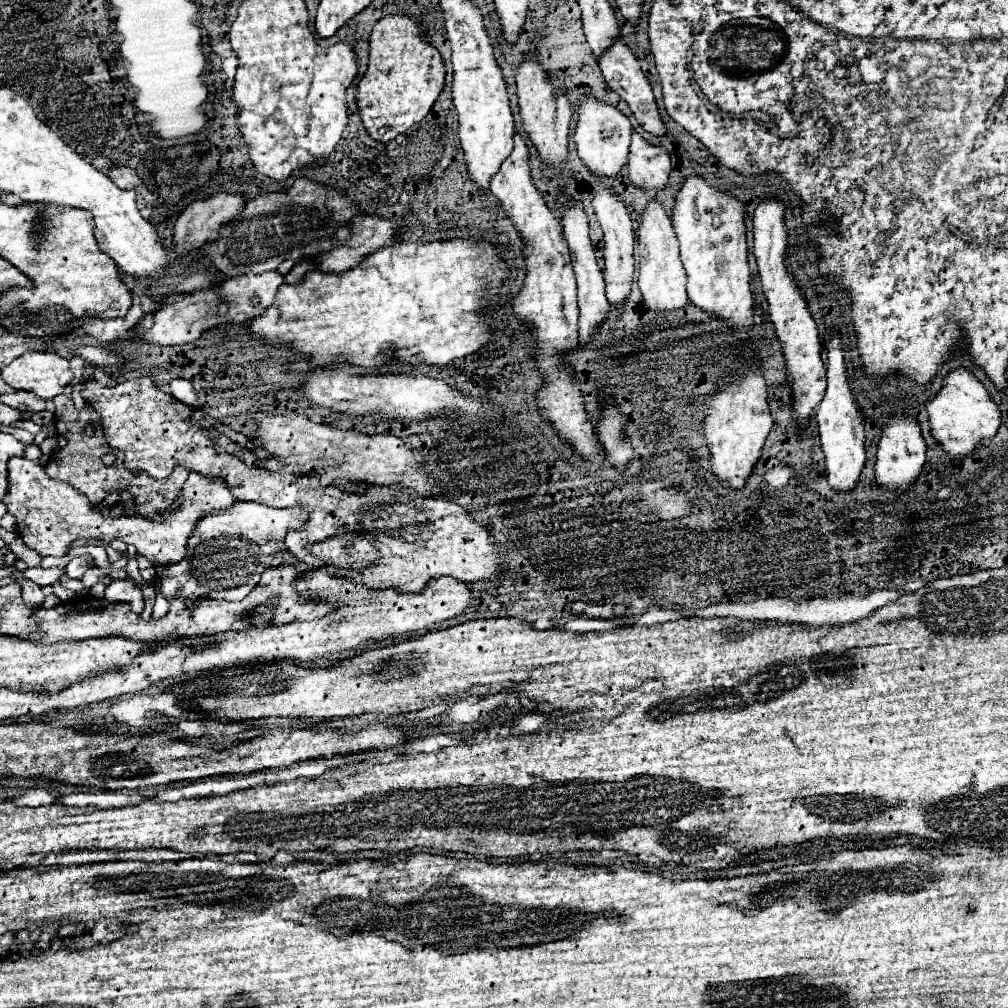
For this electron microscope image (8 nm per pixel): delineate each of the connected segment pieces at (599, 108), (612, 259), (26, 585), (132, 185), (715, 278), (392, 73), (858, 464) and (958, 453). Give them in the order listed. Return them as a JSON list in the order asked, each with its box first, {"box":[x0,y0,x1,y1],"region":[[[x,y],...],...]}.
[{"box":[574,95,632,177],"region":[[[580,95],[576,99],[576,115],[578,115],[578,123],[574,129],[574,143],[580,159],[586,163],[590,171],[598,175],[604,177],[616,175],[626,165],[630,131],[632,131],[630,119],[624,113],[620,113],[614,105],[602,103],[602,99],[590,95]]]},{"box":[592,189,634,305],"region":[[[600,189],[594,193],[592,199],[592,207],[594,207],[594,215],[604,231],[604,281],[606,281],[606,297],[612,305],[620,305],[628,293],[630,293],[630,283],[632,283],[632,275],[634,275],[634,229],[632,229],[632,221],[630,221],[630,213],[626,209],[626,203],[622,201],[622,197],[612,191],[612,189]]]},{"box":[16,575,44,607],"region":[[[16,575],[16,579],[18,579],[18,583],[20,583],[20,587],[22,587],[22,597],[24,597],[24,601],[26,601],[26,605],[28,607],[40,607],[42,605],[42,601],[44,601],[44,595],[42,595],[42,589],[36,585],[36,583],[32,583],[30,579],[24,579],[24,577],[20,577],[20,575]]]},{"box":[108,165,144,191],"region":[[[124,165],[108,171],[108,177],[110,177],[118,187],[122,187],[122,189],[140,191],[140,189],[144,187],[144,183],[142,183],[142,179],[136,175],[136,171],[130,169],[130,167],[124,167]]]},{"box":[672,173,752,341],"region":[[[690,173],[674,193],[672,227],[680,243],[680,259],[688,277],[690,301],[722,319],[730,319],[738,331],[738,341],[750,337],[752,327],[752,293],[750,271],[746,261],[744,205],[726,191],[712,187],[704,177]]]},{"box":[356,17,444,143],"region":[[[382,17],[372,29],[368,71],[360,79],[356,93],[360,117],[370,137],[386,143],[422,121],[442,93],[444,75],[444,61],[438,49],[430,45],[412,17]]]},{"box":[816,327,866,491],"region":[[[838,327],[830,329],[830,341],[826,345],[828,361],[826,361],[826,391],[818,405],[816,419],[818,419],[818,433],[822,451],[826,455],[826,475],[828,483],[836,491],[848,491],[856,485],[860,471],[866,463],[864,453],[864,417],[856,403],[856,395],[850,389],[846,377],[846,363],[844,363],[844,347],[840,339]]]},{"box":[926,367,1000,457],"region":[[[956,367],[944,377],[942,389],[926,407],[930,417],[930,429],[934,439],[952,457],[964,457],[972,453],[980,443],[986,443],[996,435],[1000,427],[1000,409],[986,391],[986,387],[974,377],[970,369]]]}]

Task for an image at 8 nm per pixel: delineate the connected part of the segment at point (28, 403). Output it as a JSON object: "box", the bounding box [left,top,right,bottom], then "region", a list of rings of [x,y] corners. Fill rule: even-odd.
{"box":[2,391,44,411],"region":[[[10,391],[10,393],[4,393],[2,397],[4,403],[8,403],[10,407],[18,407],[22,411],[42,411],[44,409],[44,401],[38,399],[34,393],[28,393],[28,391]]]}

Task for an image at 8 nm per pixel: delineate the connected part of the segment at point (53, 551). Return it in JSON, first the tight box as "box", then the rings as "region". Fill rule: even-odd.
{"box":[2,457,236,563],"region":[[[12,457],[8,463],[8,481],[10,491],[2,499],[8,507],[8,513],[16,517],[16,531],[26,541],[30,549],[34,549],[40,557],[52,555],[62,557],[64,549],[74,539],[102,539],[104,543],[110,543],[114,537],[120,537],[124,543],[134,545],[140,555],[144,555],[152,563],[176,563],[186,557],[186,541],[192,535],[198,521],[218,509],[230,509],[236,499],[224,483],[224,479],[206,479],[206,475],[198,475],[196,471],[190,471],[184,487],[180,489],[178,499],[160,513],[160,521],[142,517],[142,515],[120,515],[110,517],[96,507],[92,507],[82,495],[82,491],[74,489],[72,485],[66,485],[64,481],[54,481],[46,475],[44,467],[38,461],[30,461],[26,457]]]}

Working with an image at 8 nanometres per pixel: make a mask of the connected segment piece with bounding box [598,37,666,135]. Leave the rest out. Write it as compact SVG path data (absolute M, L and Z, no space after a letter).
M614 39L612 45L602 53L602 59L598 59L600 63L600 69L602 69L602 75L608 83L608 87L612 91L616 91L632 109L634 117L638 119L638 123L644 127L644 131L652 133L652 135L666 135L666 127L658 115L658 107L654 103L654 95L652 95L652 87L648 83L648 79L644 77L640 65L638 65L638 59L632 55L632 51L622 43L622 39Z

